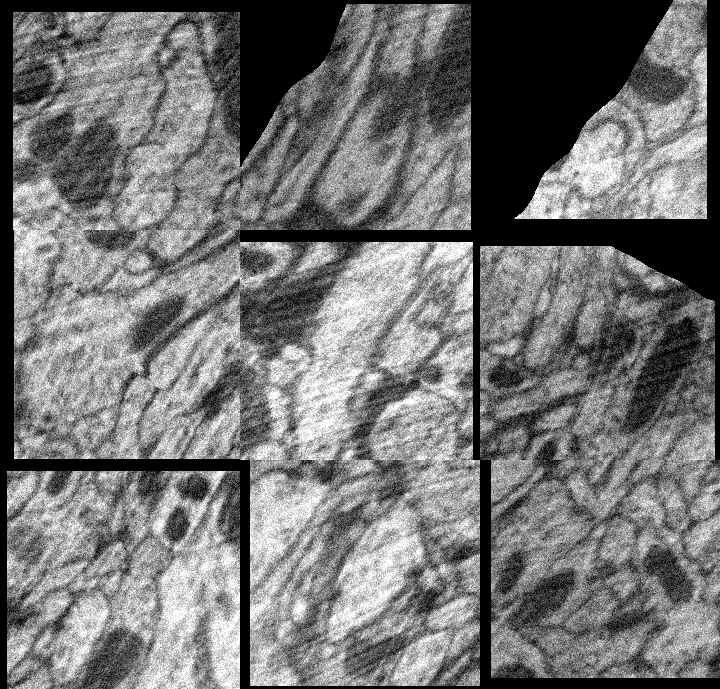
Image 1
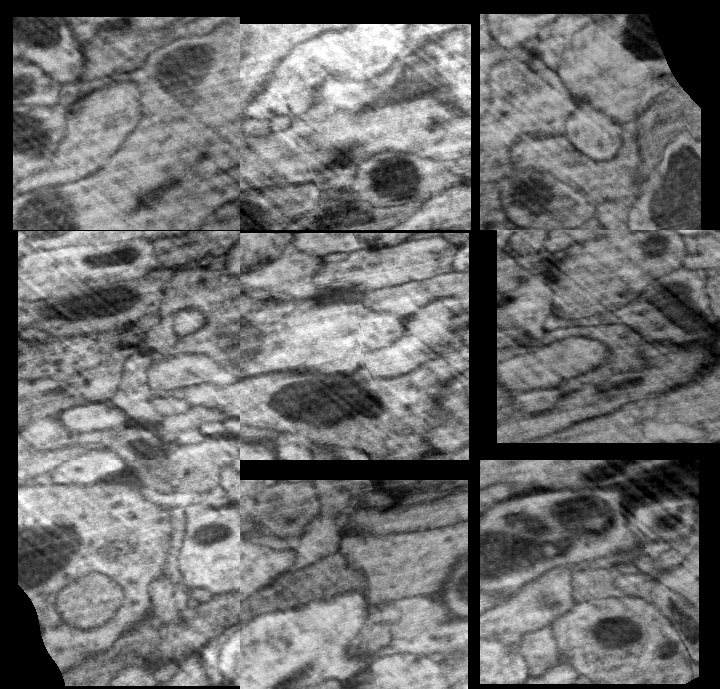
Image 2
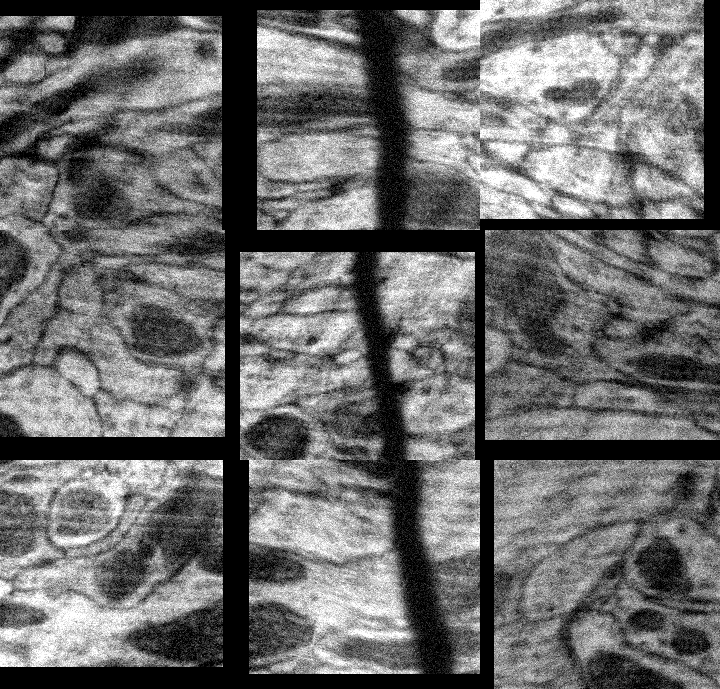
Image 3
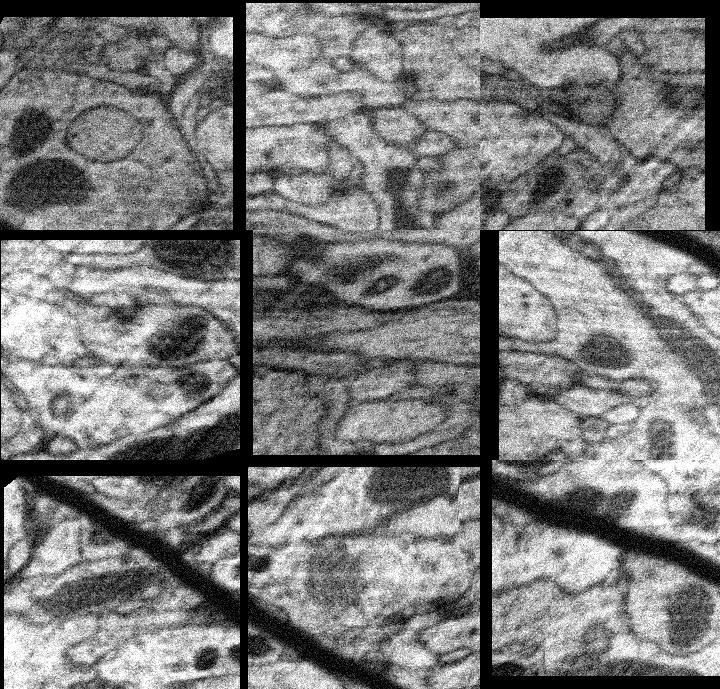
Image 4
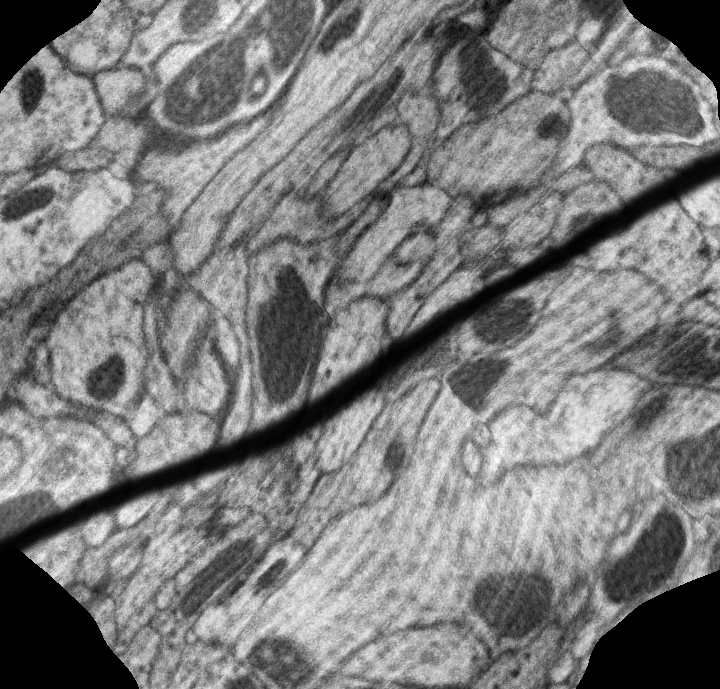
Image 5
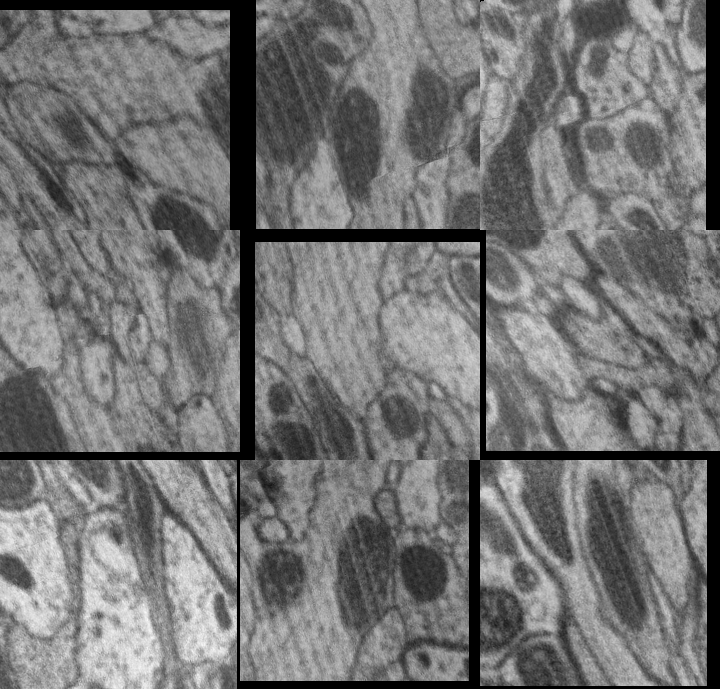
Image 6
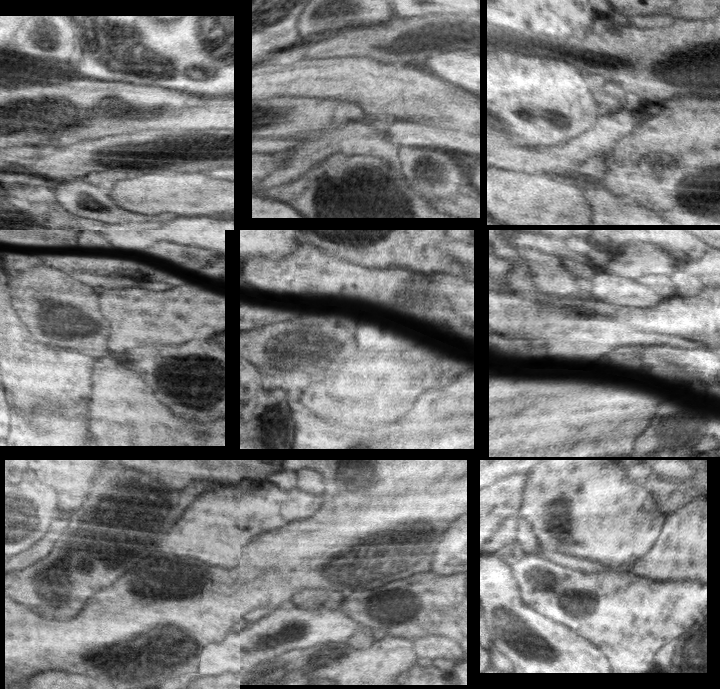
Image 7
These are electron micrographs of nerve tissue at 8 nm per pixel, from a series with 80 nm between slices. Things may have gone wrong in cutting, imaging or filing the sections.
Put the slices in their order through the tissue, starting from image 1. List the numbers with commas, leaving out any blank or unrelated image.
1, 4, 2, 5, 3, 7, 6

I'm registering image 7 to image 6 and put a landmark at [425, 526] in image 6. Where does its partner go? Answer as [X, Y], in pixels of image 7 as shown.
[339, 623]

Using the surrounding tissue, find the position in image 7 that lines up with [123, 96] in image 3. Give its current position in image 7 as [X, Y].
[20, 134]

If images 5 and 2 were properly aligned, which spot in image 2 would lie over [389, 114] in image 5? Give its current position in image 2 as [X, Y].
[599, 372]

